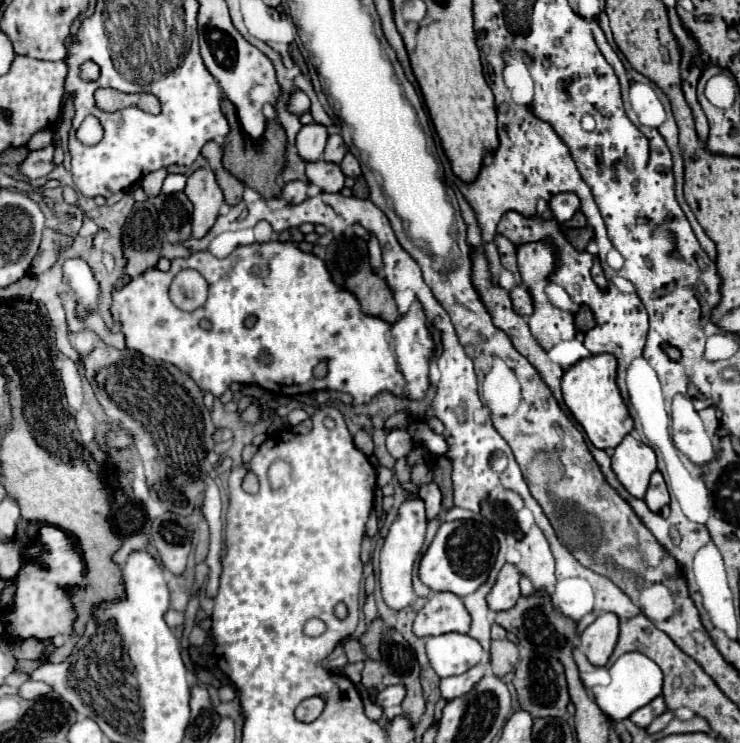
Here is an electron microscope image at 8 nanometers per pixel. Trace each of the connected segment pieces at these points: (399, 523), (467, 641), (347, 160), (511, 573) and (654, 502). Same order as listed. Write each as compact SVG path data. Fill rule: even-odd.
M408 499L398 509L398 517L392 523L392 527L384 539L384 545L380 551L380 587L382 587L384 603L394 611L408 607L416 599L414 589L412 589L412 567L424 545L426 523L428 521L426 521L426 513L424 513L424 501Z
M444 633L426 639L426 653L438 677L462 675L482 659L482 647L470 635Z
M348 151L348 153L346 153L346 157L342 159L340 169L344 171L344 175L346 175L346 177L358 177L358 175L360 175L360 163L358 163L358 159L356 159L350 151Z
M506 563L500 569L500 573L496 577L496 583L494 583L492 591L488 593L488 607L492 611L506 611L506 609L516 605L516 601L520 597L518 579L520 579L520 573L514 565Z
M658 471L650 479L650 487L648 487L646 495L644 495L644 501L648 503L648 509L654 511L654 513L660 513L660 509L664 505L668 505L668 501L670 501L666 483L664 483L664 479L662 479L662 475Z

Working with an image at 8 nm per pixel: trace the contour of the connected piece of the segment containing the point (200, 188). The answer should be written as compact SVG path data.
M202 167L188 177L186 195L193 204L192 237L202 239L218 219L220 205L224 203L222 191L210 167Z

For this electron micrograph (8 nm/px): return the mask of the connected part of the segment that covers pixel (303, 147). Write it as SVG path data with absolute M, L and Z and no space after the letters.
M318 123L304 125L296 135L296 151L306 163L314 163L322 157L326 139L328 139L328 131L324 125Z

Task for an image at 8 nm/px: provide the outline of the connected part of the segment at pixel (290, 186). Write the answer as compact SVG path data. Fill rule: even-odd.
M290 181L290 183L286 183L282 187L282 199L290 201L292 205L298 205L298 203L302 203L308 197L306 189L308 189L306 183L302 183L302 181Z

